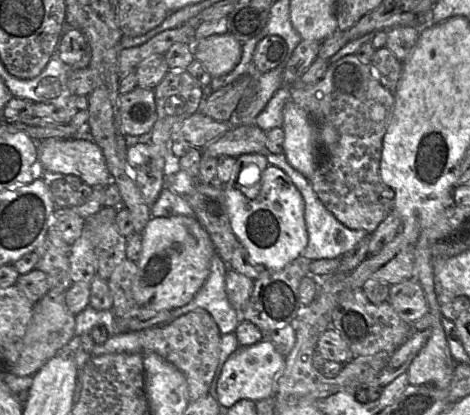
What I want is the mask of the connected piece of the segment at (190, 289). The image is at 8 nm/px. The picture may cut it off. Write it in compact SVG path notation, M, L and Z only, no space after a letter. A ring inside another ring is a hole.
M152 216L142 233L142 251L134 278L133 298L137 308L172 311L191 302L209 275L215 253L209 234L196 217Z

